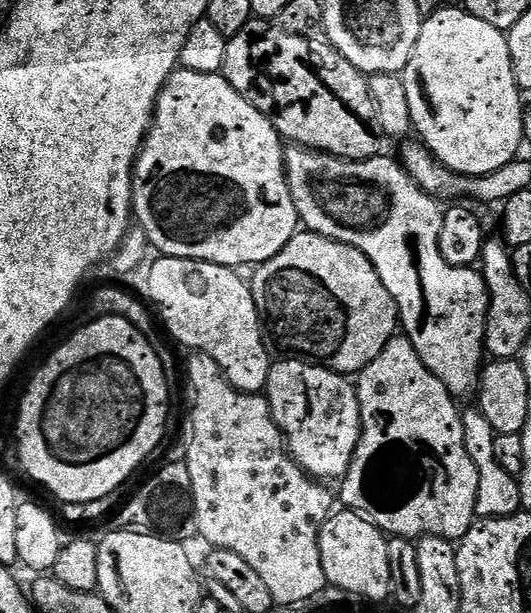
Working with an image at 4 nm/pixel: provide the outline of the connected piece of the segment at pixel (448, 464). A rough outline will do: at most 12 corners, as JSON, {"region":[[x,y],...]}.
{"region":[[406,337],[359,372],[339,484],[388,537],[463,539],[462,411]]}

